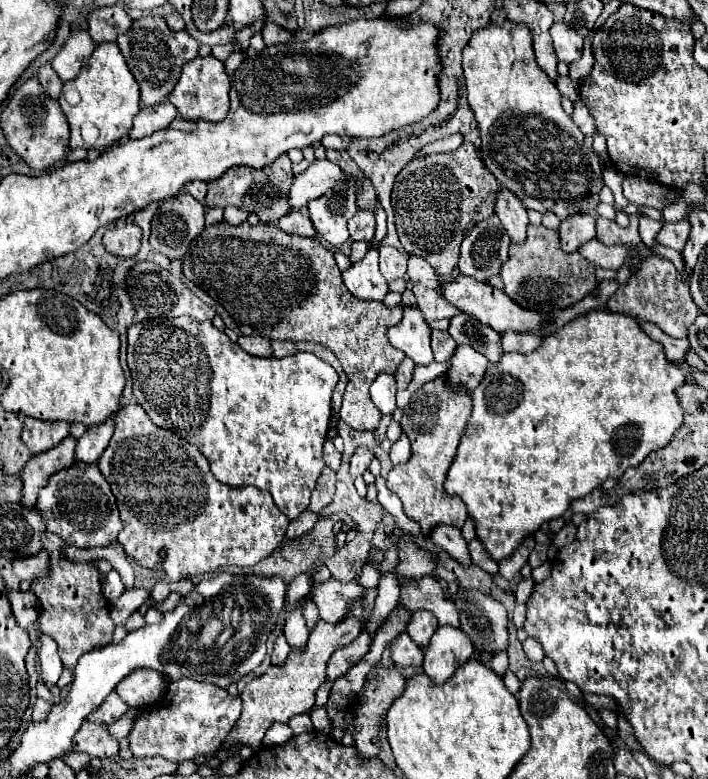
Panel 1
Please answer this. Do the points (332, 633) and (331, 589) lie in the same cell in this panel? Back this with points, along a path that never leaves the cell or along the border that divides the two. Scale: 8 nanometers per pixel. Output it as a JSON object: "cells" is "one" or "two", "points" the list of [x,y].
{"cells":"two","points":[[321,619],[331,624],[338,624],[344,620],[344,617],[348,616],[352,603],[360,601],[364,610],[362,625],[365,628]]}

